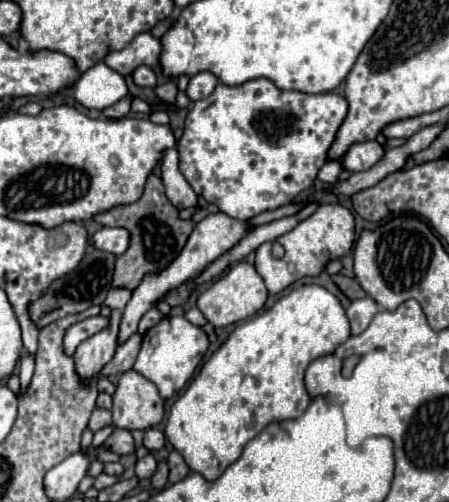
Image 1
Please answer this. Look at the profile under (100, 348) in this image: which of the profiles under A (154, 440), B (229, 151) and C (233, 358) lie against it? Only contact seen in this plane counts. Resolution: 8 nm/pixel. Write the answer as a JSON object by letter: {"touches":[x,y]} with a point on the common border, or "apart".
{"A":"apart","B":"apart","C":"apart"}

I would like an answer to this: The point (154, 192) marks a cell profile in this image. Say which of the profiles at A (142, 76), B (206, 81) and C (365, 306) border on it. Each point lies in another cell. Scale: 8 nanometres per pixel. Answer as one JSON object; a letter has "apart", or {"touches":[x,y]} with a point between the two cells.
{"A":"apart","B":"apart","C":"apart"}

